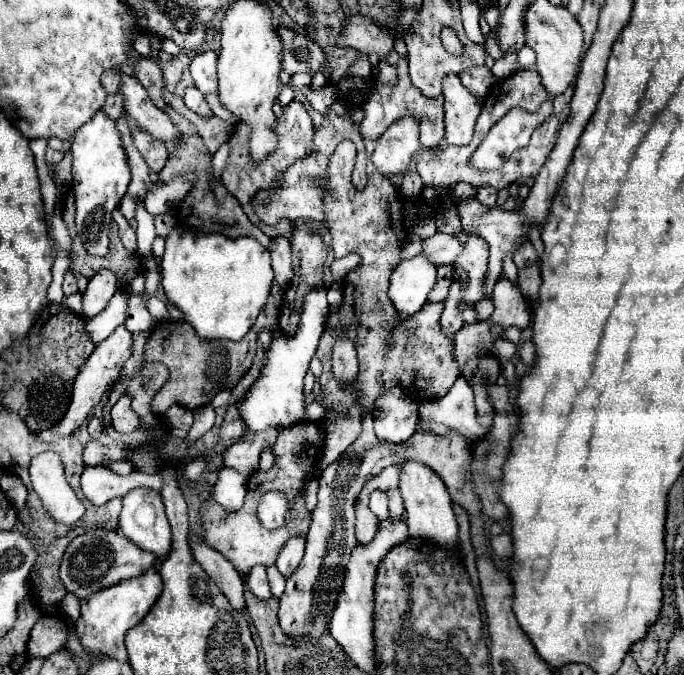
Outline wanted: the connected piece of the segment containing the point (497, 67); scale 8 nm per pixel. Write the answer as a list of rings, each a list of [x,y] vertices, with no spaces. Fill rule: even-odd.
[[[510,50],[506,52],[506,56],[502,60],[496,60],[492,66],[492,72],[498,80],[504,80],[514,72],[519,70],[518,66],[518,50]]]

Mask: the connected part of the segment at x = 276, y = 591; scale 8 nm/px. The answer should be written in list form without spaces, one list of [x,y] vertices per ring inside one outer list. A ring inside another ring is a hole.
[[[276,566],[266,568],[268,570],[268,580],[270,580],[270,588],[272,588],[272,596],[280,598],[284,592],[284,576],[278,572]]]

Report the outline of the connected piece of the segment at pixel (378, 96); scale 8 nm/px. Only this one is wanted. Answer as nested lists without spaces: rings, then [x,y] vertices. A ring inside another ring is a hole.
[[[406,58],[398,60],[398,84],[394,88],[390,86],[376,86],[368,100],[364,102],[364,120],[360,124],[360,134],[364,140],[378,140],[382,132],[398,118],[414,118],[420,128],[420,142],[424,148],[434,148],[444,138],[444,110],[442,110],[442,96],[438,98],[426,98],[408,78],[408,64]]]

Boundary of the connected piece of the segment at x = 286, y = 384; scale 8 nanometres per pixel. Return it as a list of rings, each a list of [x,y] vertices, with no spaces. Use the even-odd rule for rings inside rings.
[[[322,288],[322,292],[310,292],[310,296],[306,296],[306,306],[302,308],[302,318],[298,324],[298,332],[294,336],[284,336],[284,334],[276,334],[272,340],[272,346],[268,350],[268,362],[262,368],[260,378],[254,382],[254,392],[250,392],[250,396],[246,396],[246,404],[242,404],[240,412],[246,420],[246,426],[250,428],[250,432],[262,432],[266,428],[276,428],[276,430],[284,430],[290,428],[298,422],[304,422],[304,376],[308,372],[308,364],[310,358],[316,352],[318,340],[326,328],[326,318],[330,314],[328,308],[328,300],[326,300],[326,290]]]

